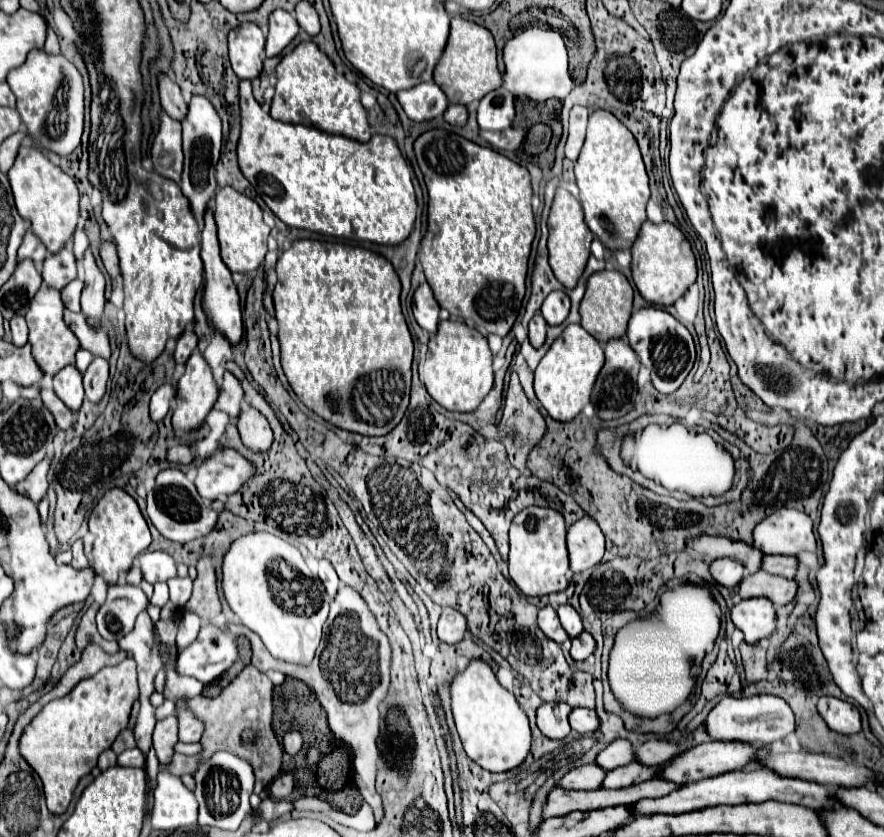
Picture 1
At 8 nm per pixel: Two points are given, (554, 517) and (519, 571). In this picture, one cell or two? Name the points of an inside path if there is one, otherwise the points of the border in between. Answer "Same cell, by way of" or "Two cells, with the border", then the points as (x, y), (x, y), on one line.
Same cell, by way of (532, 541)

